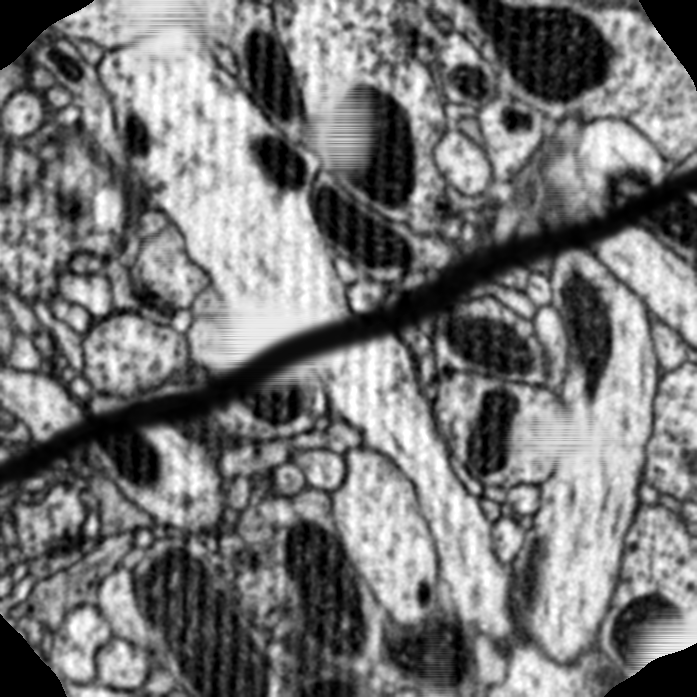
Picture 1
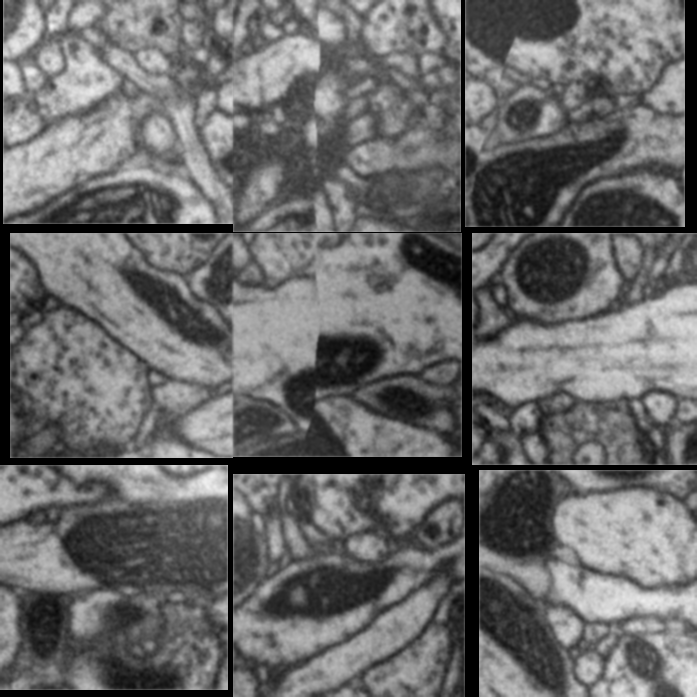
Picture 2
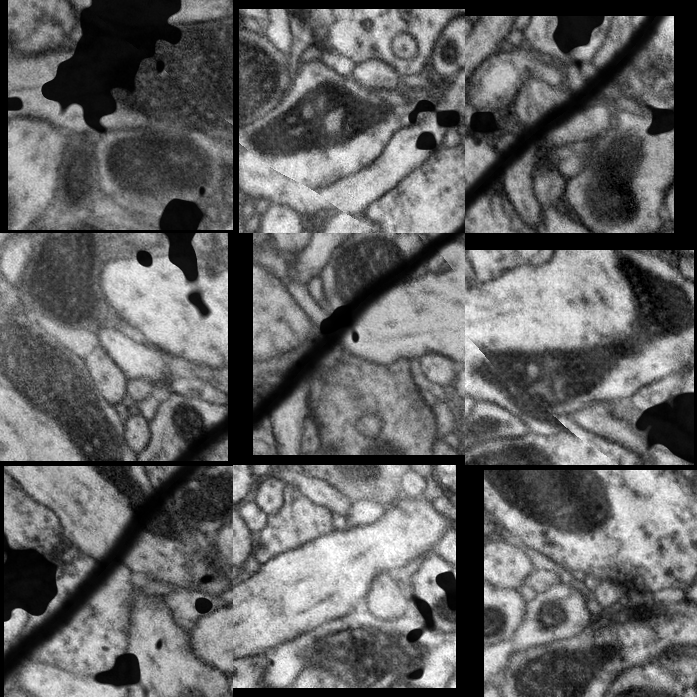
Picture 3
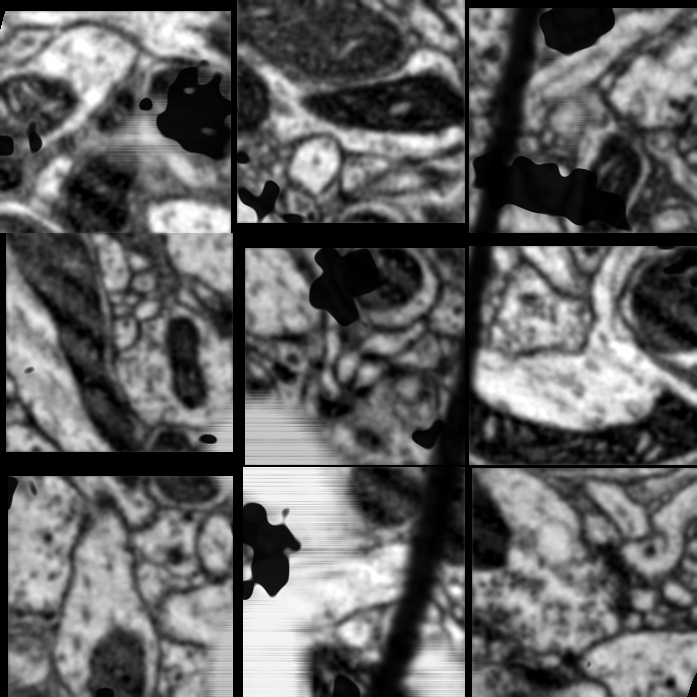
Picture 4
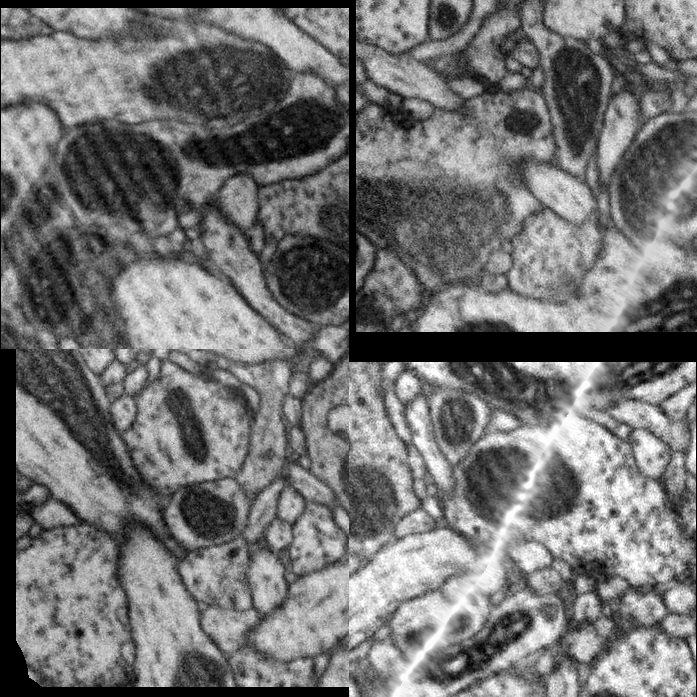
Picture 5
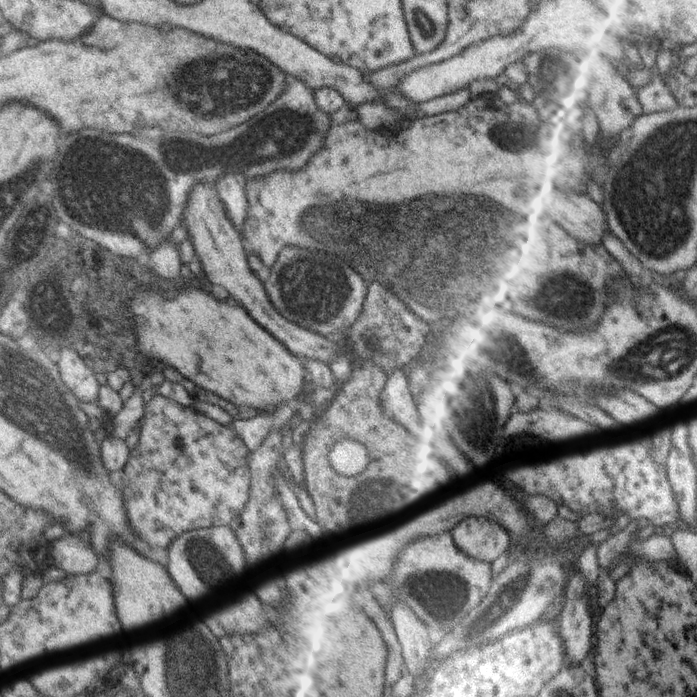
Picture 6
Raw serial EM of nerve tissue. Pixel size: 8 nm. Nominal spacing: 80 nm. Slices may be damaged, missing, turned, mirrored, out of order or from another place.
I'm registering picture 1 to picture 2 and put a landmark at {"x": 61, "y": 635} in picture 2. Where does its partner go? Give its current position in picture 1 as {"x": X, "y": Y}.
{"x": 331, "y": 671}

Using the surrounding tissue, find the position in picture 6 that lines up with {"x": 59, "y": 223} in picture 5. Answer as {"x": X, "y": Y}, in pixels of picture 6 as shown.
{"x": 56, "y": 240}

